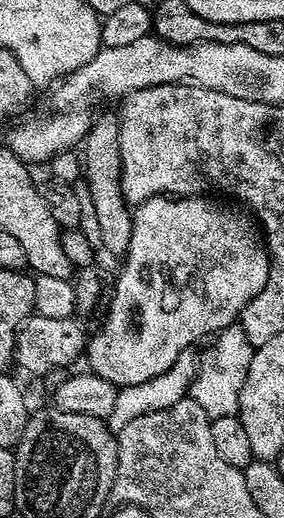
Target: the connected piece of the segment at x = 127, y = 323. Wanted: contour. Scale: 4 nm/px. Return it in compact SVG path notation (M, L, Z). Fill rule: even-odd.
M157 196L148 198L145 202L135 207L132 215L133 230L130 236L128 251L123 255L124 271L116 278L116 287L112 290L112 303L108 306L108 319L104 322L104 367L102 373L104 379L111 386L123 388L123 386L144 386L155 378L160 378L195 342L200 342L204 337L215 336L226 327L233 325L239 319L241 312L266 288L268 279L268 247L262 237L261 227L257 219L247 209L236 206L219 206L211 202L208 196Z

